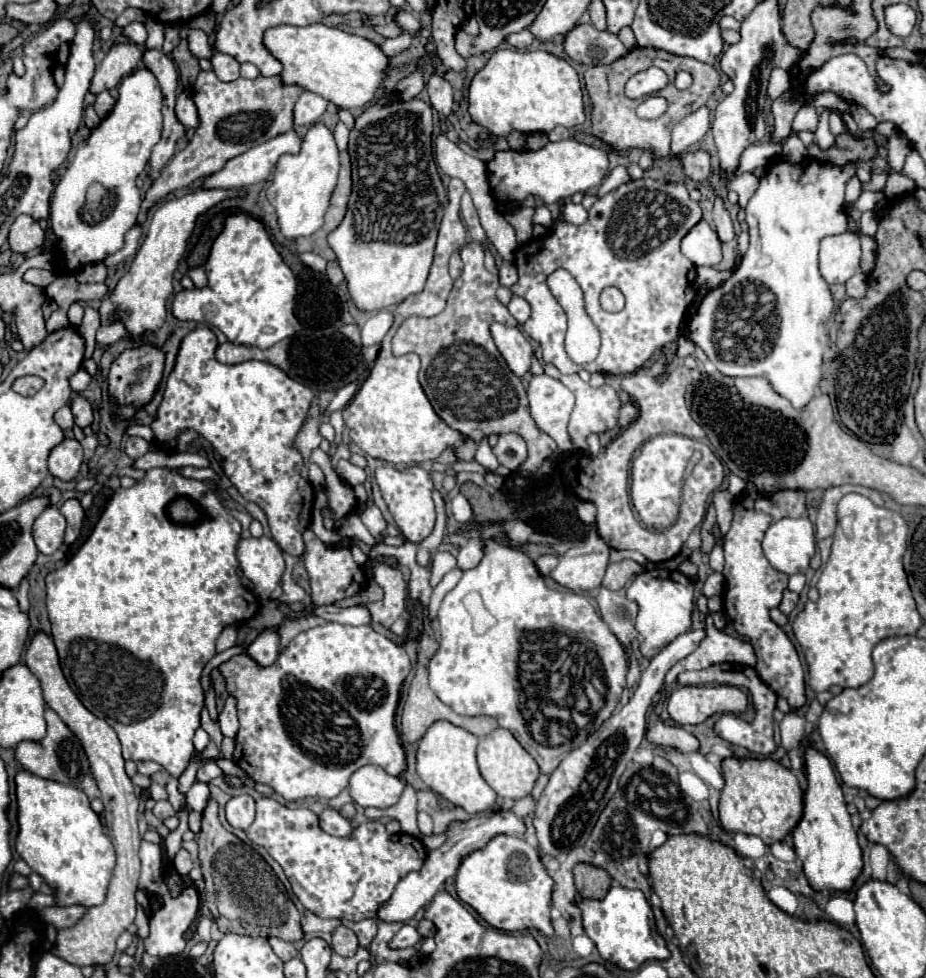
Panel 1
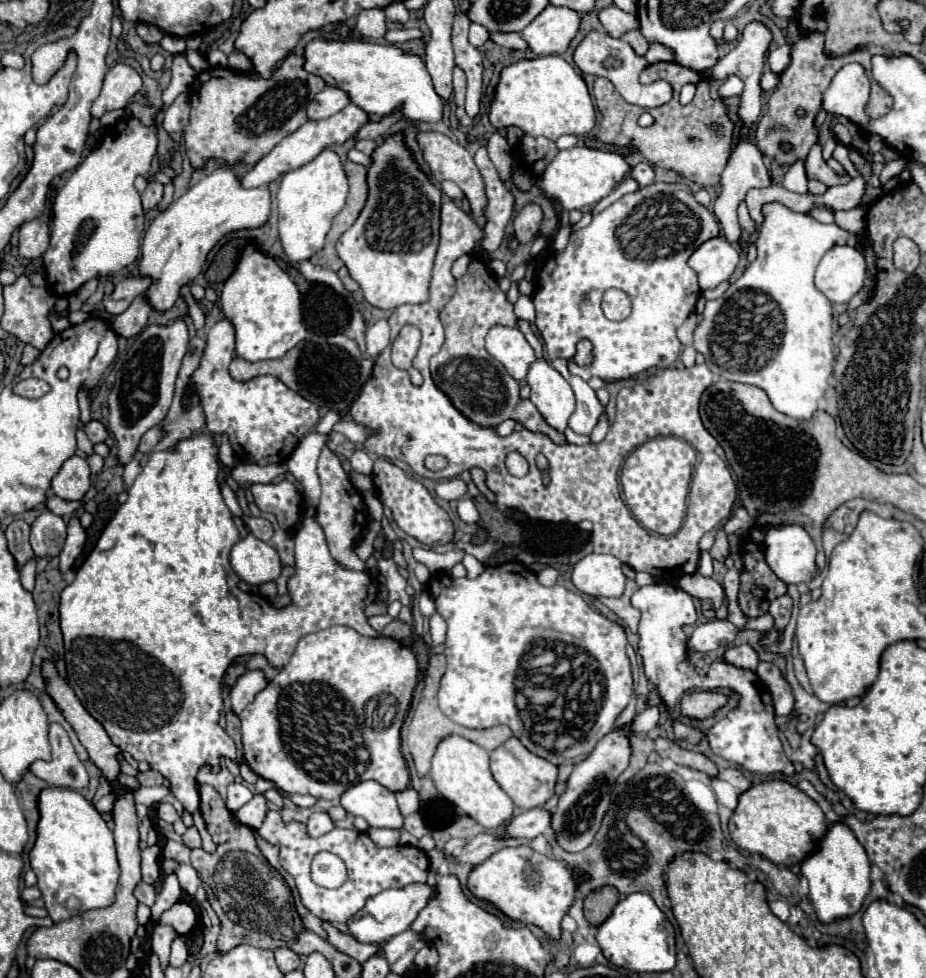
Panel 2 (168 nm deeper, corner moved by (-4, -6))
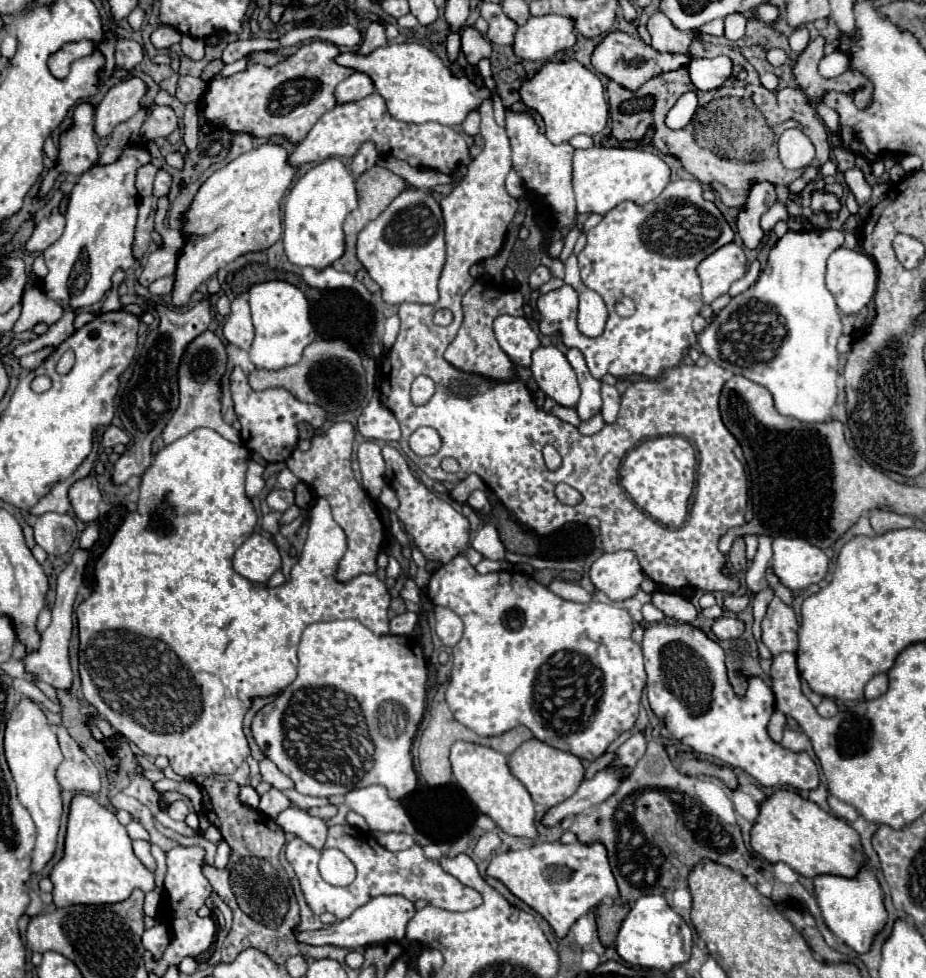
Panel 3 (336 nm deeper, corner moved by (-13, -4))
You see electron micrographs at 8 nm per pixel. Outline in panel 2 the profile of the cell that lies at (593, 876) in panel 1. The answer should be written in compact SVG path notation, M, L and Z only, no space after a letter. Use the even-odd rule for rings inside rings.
M605 887L605 889L589 893L589 897L585 899L585 905L583 905L585 919L589 921L589 925L593 925L593 927L601 925L611 915L611 911L615 909L617 901L619 901L617 889Z

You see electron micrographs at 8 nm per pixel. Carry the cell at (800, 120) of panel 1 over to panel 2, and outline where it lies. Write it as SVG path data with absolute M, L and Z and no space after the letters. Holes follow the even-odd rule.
M813 145L813 149L809 151L809 157L805 161L805 173L807 173L807 179L817 179L817 181L823 181L827 187L833 187L833 185L843 185L849 181L849 177L845 175L837 175L835 171L829 169L829 165L823 161L821 157L821 145Z

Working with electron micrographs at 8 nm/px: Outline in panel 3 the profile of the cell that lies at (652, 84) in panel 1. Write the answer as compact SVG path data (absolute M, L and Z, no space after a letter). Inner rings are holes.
M620 31L608 33L602 39L602 43L594 49L594 53L592 53L592 67L598 73L606 75L608 79L612 79L612 81L616 81L622 87L632 89L632 91L640 89L650 77L660 75L664 71L680 69L686 63L690 63L690 57L686 57L686 55L672 55L672 53L658 53L650 45L646 45L640 37L632 37L632 35L626 35L626 33L620 33Z

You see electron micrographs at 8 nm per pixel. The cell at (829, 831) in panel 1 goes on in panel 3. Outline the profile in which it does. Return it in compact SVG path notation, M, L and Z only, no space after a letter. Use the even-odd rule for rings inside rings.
M862 865L856 877L840 877L840 875L816 875L814 877L814 893L822 911L822 917L828 929L840 937L846 945L850 945L858 953L866 953L874 935L886 923L886 909L882 903L882 889L876 877L876 871L870 865Z

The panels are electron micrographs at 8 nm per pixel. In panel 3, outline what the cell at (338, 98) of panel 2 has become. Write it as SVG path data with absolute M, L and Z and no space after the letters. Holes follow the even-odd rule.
M356 71L356 73L352 73L348 79L344 79L344 81L336 87L334 97L336 97L336 103L342 105L342 103L360 101L360 99L368 97L370 93L374 93L374 85L372 85L370 77Z

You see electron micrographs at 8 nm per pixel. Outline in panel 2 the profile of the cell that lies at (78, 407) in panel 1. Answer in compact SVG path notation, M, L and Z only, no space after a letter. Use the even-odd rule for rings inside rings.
M89 421L83 429L85 429L85 433L87 433L87 437L89 437L89 441L91 441L93 445L95 445L95 443L103 443L103 441L109 437L105 425L99 423L99 421Z

